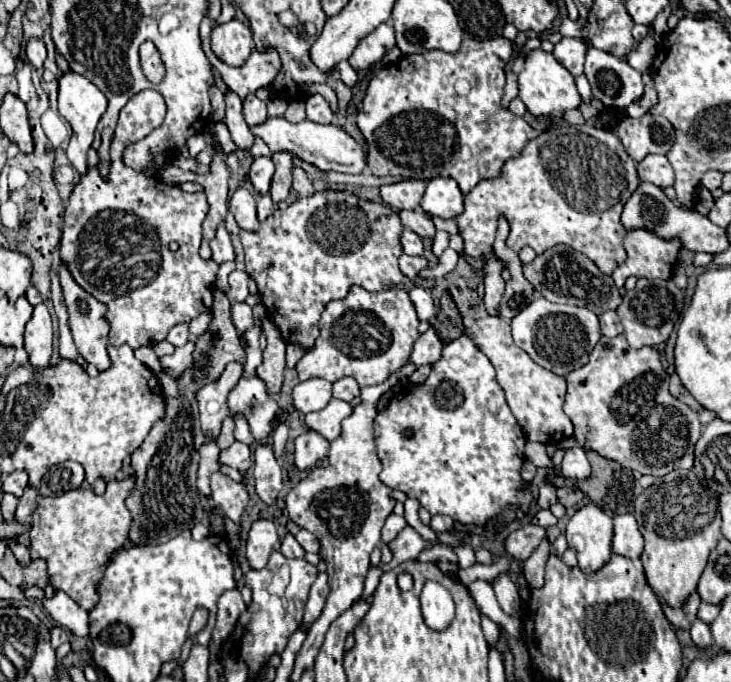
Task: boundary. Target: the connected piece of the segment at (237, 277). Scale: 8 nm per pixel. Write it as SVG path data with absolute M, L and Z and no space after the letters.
M232 271L228 275L228 283L230 283L230 291L228 291L228 299L230 303L240 303L248 297L248 275L246 271Z

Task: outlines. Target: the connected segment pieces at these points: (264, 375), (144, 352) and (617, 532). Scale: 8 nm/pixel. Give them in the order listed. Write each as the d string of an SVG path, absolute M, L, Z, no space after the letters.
M264 319L262 329L264 329L264 335L268 339L268 345L264 349L264 361L258 367L258 377L266 383L268 393L276 395L276 393L280 393L280 387L282 387L282 381L284 381L282 373L284 373L284 367L286 367L286 363L284 363L286 341L282 339L278 327L270 319Z
M140 347L140 349L136 349L134 353L136 353L136 357L138 357L146 367L150 367L150 369L154 369L154 371L160 371L160 361L158 361L158 357L156 357L156 353L154 353L152 347Z
M630 513L614 517L614 535L612 535L612 551L616 555L624 555L628 559L638 559L644 549L644 539L640 535L640 527Z

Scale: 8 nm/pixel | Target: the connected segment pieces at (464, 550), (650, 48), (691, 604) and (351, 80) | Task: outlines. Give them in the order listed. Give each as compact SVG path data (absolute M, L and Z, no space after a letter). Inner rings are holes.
M462 545L462 547L456 547L454 551L456 551L456 555L458 555L458 565L460 565L462 569L466 569L466 567L472 567L472 565L476 563L476 557L474 557L474 549L472 549L470 545Z
M648 25L648 35L638 43L638 47L628 55L628 65L634 67L638 73L648 73L650 65L656 57L656 41L654 41L654 31L652 25Z
M692 593L692 595L688 597L688 601L686 601L680 609L670 607L670 605L666 605L664 601L662 601L662 609L664 609L666 619L668 619L676 629L686 629L686 631L688 631L690 625L696 621L696 613L698 613L700 603L702 603L700 595L698 595L698 593Z
M340 61L340 65L338 65L336 69L340 71L340 79L342 79L342 83L344 83L346 87L354 87L354 85L356 85L358 75L356 75L356 71L350 67L348 61Z

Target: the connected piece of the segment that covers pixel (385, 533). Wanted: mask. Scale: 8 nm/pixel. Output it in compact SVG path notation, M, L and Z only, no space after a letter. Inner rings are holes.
M390 515L388 519L386 519L386 523L384 523L384 527L382 527L382 539L392 539L392 537L396 537L396 533L400 533L400 529L404 529L406 527L406 521L402 519L402 517L398 517L398 515Z

